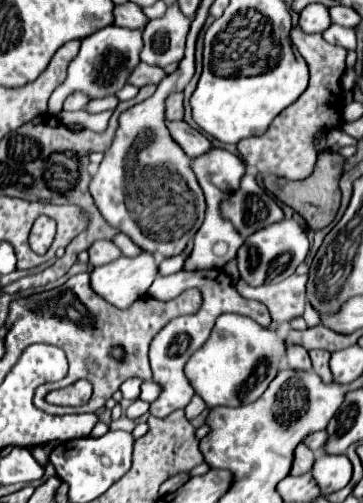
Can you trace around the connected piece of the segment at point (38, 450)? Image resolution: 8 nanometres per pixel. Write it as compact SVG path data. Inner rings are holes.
M46 444L46 446L34 446L34 448L32 448L32 456L34 456L34 460L36 460L40 466L46 466L52 450L54 450L52 444Z

